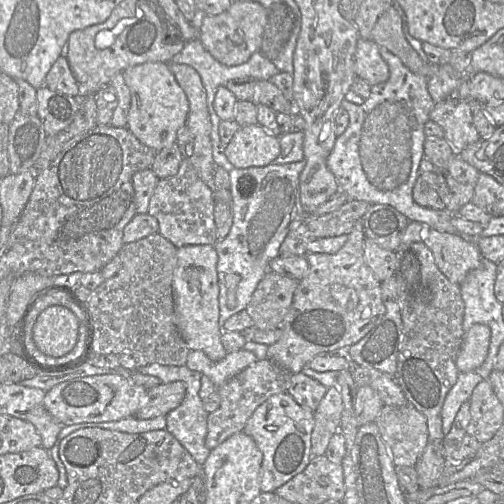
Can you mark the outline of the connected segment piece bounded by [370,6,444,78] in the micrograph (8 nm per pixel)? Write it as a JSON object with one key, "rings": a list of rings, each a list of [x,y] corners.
{"rings":[[[394,6],[379,16],[372,29],[370,39],[379,47],[384,47],[399,57],[412,72],[426,78],[435,74],[439,66],[444,66],[424,62],[420,58],[404,35],[401,17]]]}

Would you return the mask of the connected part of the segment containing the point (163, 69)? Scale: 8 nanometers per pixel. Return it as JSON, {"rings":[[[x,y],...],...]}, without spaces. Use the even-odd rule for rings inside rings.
{"rings":[[[146,62],[130,67],[124,70],[122,74],[131,94],[127,128],[141,143],[152,148],[156,152],[172,146],[176,142],[178,131],[186,122],[189,112],[189,102],[185,92],[169,69],[168,63]]]}

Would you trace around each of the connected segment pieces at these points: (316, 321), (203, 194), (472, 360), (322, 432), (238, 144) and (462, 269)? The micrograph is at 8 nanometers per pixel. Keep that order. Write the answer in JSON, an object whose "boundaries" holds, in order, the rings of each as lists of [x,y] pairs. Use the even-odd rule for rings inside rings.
{"boundaries":[[[[362,219],[357,221],[348,235],[345,244],[335,254],[308,253],[308,275],[299,281],[292,304],[282,325],[282,335],[273,345],[268,345],[266,360],[278,364],[291,373],[302,369],[317,355],[349,348],[361,340],[385,314],[381,297],[381,282],[368,267],[364,257],[364,240],[366,238]]],[[[183,159],[176,175],[159,179],[149,202],[148,214],[157,219],[158,233],[177,248],[186,245],[215,245],[218,241],[214,219],[214,192]]],[[[484,324],[473,325],[463,338],[456,366],[460,372],[475,372],[486,360],[491,330]]],[[[338,387],[327,392],[314,411],[315,426],[311,434],[312,456],[325,455],[331,437],[340,431],[343,400]]],[[[259,124],[241,126],[225,146],[225,156],[234,168],[267,166],[280,155],[280,140]]],[[[428,228],[423,242],[432,251],[442,273],[453,283],[461,284],[483,258],[478,246],[458,234]]]]}

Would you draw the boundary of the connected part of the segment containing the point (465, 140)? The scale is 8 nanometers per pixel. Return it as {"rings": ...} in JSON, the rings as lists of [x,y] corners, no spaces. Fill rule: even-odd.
{"rings":[[[451,96],[435,103],[430,112],[430,119],[443,128],[444,138],[451,144],[455,155],[481,138],[473,122],[473,108],[469,101]]]}

